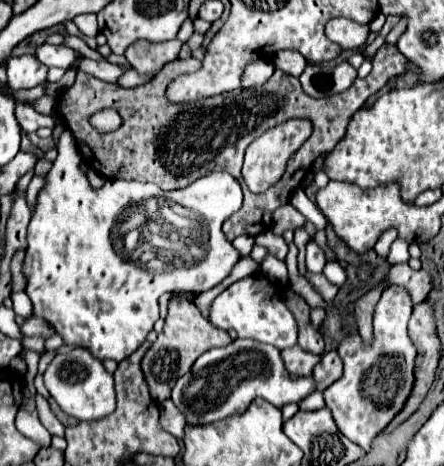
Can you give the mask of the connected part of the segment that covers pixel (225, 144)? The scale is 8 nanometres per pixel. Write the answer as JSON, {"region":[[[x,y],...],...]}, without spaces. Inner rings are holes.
{"region":[[[383,44],[373,58],[371,74],[367,78],[357,78],[351,88],[337,96],[313,100],[303,92],[299,78],[275,68],[273,76],[257,88],[237,88],[233,92],[223,92],[219,96],[187,104],[169,102],[165,96],[169,82],[181,74],[197,72],[199,68],[201,62],[195,58],[175,60],[169,62],[149,84],[137,88],[121,88],[119,84],[103,82],[87,72],[77,72],[73,86],[65,88],[57,98],[57,116],[65,122],[67,128],[71,122],[71,134],[77,142],[81,158],[97,174],[109,180],[153,182],[163,190],[185,188],[193,180],[215,170],[229,172],[239,180],[239,184],[243,184],[243,154],[255,138],[289,118],[313,120],[315,136],[311,136],[301,146],[301,150],[295,152],[293,160],[287,164],[285,176],[275,184],[275,188],[263,194],[253,194],[249,188],[243,188],[243,206],[223,222],[223,234],[227,240],[235,240],[241,234],[257,236],[271,230],[273,212],[289,202],[291,192],[299,188],[305,176],[311,172],[315,158],[331,150],[343,138],[353,112],[357,112],[365,100],[377,94],[391,78],[415,70],[415,66],[401,52],[397,52],[393,44]],[[103,108],[115,108],[123,118],[121,126],[107,134],[97,132],[89,122],[91,114]]]}

